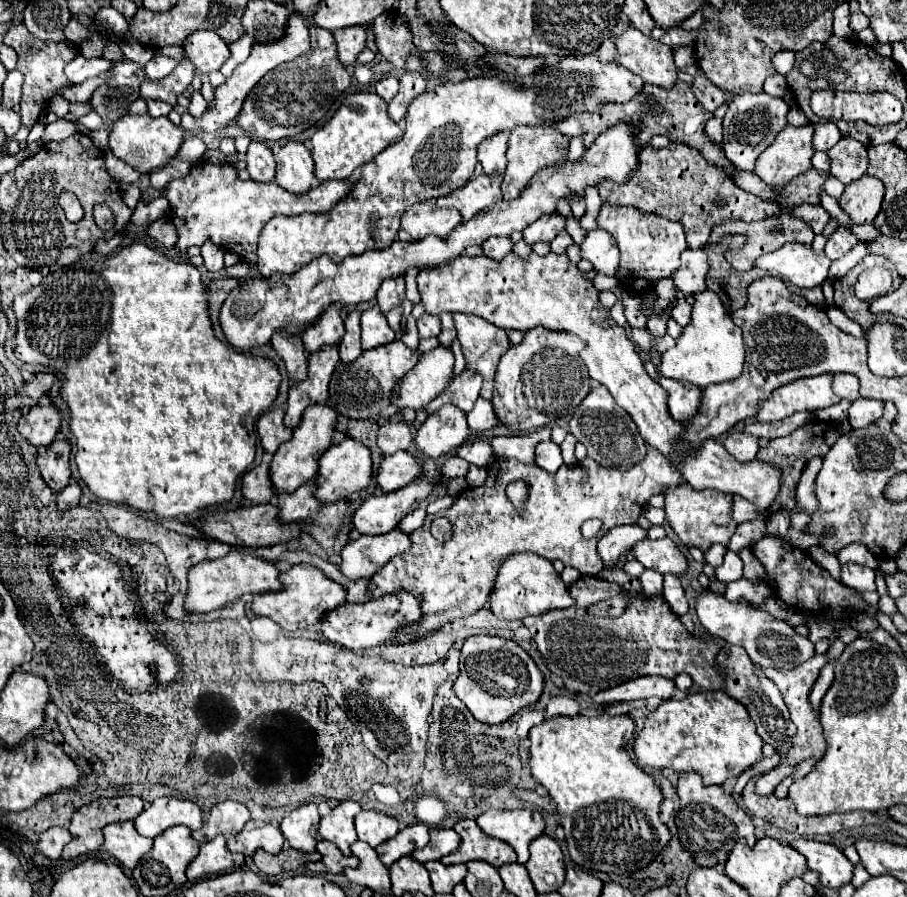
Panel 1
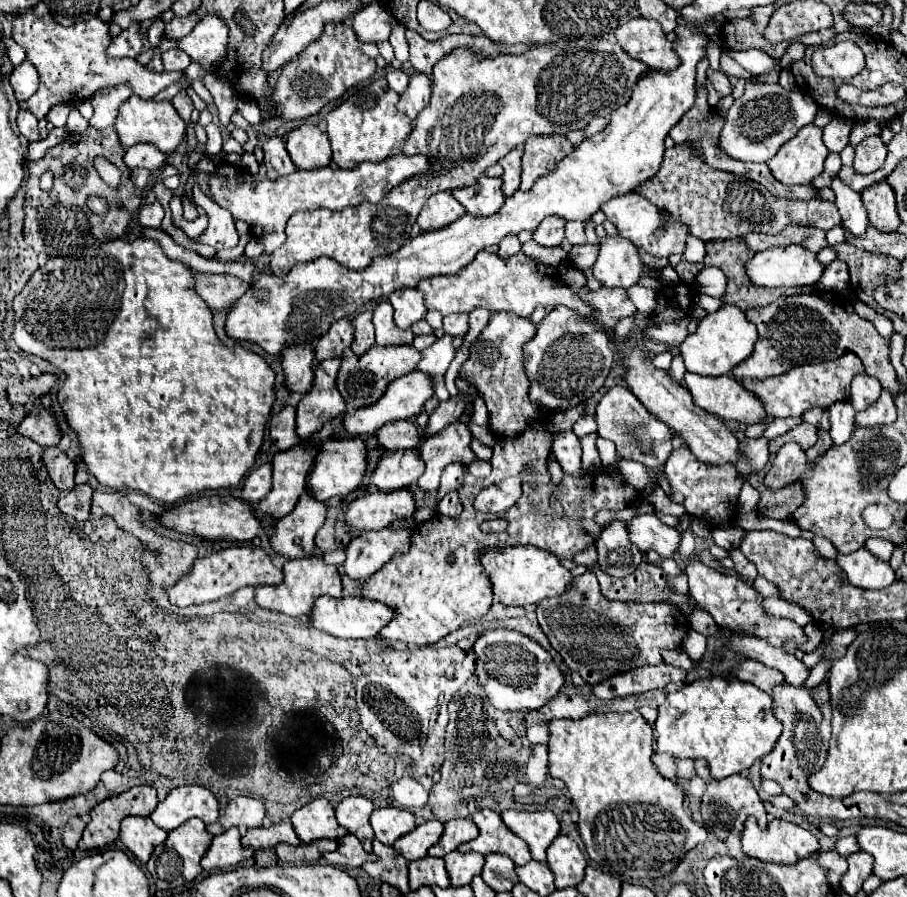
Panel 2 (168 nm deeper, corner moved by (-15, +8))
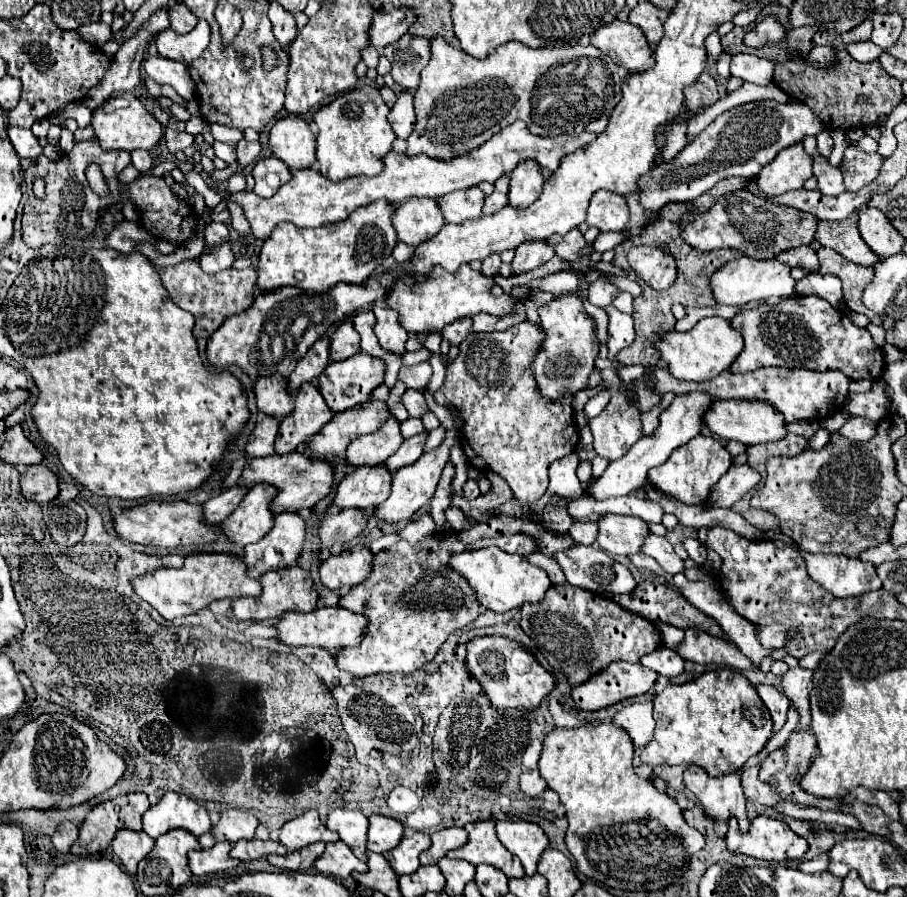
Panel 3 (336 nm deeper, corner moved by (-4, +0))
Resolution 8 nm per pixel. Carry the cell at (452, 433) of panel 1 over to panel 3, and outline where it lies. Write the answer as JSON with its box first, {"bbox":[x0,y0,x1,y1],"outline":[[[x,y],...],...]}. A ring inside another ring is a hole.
{"bbox":[375,429,459,523],"outline":[[[451,429],[447,431],[445,435],[445,441],[441,443],[439,449],[435,451],[429,451],[429,453],[423,453],[413,465],[405,467],[405,469],[399,469],[397,473],[393,473],[393,481],[391,481],[391,495],[379,503],[375,507],[375,517],[379,521],[385,521],[385,523],[401,523],[401,521],[411,521],[433,497],[435,489],[437,489],[437,483],[439,483],[439,477],[441,477],[441,471],[443,467],[447,465],[449,461],[449,449],[451,445],[459,443],[459,431],[457,429]]]}

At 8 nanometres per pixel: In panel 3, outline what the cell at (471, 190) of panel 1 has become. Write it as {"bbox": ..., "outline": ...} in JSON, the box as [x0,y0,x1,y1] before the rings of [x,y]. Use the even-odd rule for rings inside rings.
{"bbox":[437,187,485,223],"outline":[[[473,187],[461,193],[449,193],[449,197],[441,197],[441,201],[437,203],[445,223],[463,223],[467,219],[481,217],[483,199],[485,195],[481,193],[481,189]]]}

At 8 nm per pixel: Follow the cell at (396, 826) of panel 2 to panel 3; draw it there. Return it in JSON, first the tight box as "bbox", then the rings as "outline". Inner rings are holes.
{"bbox":[367,815,403,853],"outline":[[[371,815],[369,817],[369,843],[367,849],[373,853],[387,853],[399,845],[403,837],[403,825],[397,819]]]}

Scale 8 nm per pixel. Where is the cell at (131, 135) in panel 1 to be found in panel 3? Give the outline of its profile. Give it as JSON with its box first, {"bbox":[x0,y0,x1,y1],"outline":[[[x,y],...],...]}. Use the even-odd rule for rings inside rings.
{"bbox":[91,91,163,151],"outline":[[[117,91],[109,97],[109,101],[93,111],[91,127],[95,131],[95,137],[99,139],[101,149],[123,149],[123,151],[135,151],[135,149],[153,149],[159,139],[163,137],[163,127],[159,121],[145,111],[145,105],[139,101],[135,93],[129,91]]]}

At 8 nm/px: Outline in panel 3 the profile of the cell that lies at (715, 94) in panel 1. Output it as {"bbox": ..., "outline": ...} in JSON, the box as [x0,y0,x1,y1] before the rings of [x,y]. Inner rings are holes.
{"bbox":[683,73,719,111],"outline":[[[701,73],[697,81],[689,87],[685,87],[685,101],[683,105],[691,111],[699,111],[701,107],[709,107],[717,103],[719,93],[717,93],[717,83],[709,73]]]}

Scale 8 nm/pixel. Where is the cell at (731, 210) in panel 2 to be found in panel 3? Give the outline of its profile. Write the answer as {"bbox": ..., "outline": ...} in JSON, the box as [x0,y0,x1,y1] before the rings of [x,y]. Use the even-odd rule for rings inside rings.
{"bbox":[681,191,815,259],"outline":[[[735,191],[721,197],[709,213],[693,215],[693,221],[683,223],[681,237],[699,251],[711,249],[741,249],[751,259],[773,259],[777,253],[809,245],[815,239],[815,217],[785,205],[769,203],[749,191]]]}

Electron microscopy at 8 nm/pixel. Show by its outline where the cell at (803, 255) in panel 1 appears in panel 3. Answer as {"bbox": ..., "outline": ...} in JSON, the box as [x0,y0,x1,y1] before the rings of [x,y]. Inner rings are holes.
{"bbox":[711,257,795,305],"outline":[[[741,257],[735,261],[725,263],[723,267],[719,267],[711,279],[711,291],[713,291],[713,299],[719,305],[747,305],[749,301],[755,299],[769,299],[769,297],[791,297],[795,293],[795,281],[789,273],[791,269],[787,265],[781,265],[781,261],[773,259],[773,261],[757,261],[757,259],[749,259],[749,257]]]}

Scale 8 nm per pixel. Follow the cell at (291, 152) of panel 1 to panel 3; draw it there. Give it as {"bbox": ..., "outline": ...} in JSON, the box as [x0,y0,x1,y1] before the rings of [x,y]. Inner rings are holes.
{"bbox":[269,115,315,169],"outline":[[[287,115],[269,131],[269,149],[289,169],[305,169],[315,165],[315,135],[301,117]]]}

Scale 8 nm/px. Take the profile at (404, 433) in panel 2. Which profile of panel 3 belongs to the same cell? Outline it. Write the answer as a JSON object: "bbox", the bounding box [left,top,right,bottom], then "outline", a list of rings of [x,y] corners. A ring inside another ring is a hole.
{"bbox":[345,417,403,467],"outline":[[[389,417],[375,433],[361,435],[351,441],[347,447],[345,459],[353,467],[361,465],[381,465],[387,457],[391,457],[403,443],[399,421],[395,417]]]}

